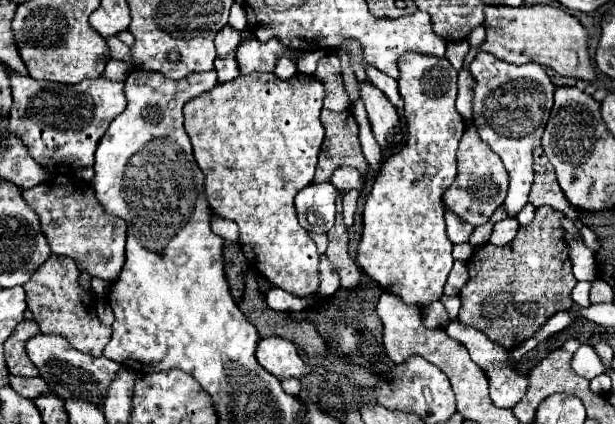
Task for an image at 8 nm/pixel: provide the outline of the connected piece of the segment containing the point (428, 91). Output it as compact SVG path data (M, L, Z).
M403 56L399 64L399 92L405 100L405 124L407 124L407 142L405 146L391 154L373 184L373 190L365 202L363 210L363 234L357 246L355 264L375 280L385 292L399 296L405 304L425 308L443 294L443 286L453 268L451 240L445 232L445 204L443 192L451 186L457 176L457 146L465 132L465 120L455 110L457 98L457 72L447 58L435 56Z

